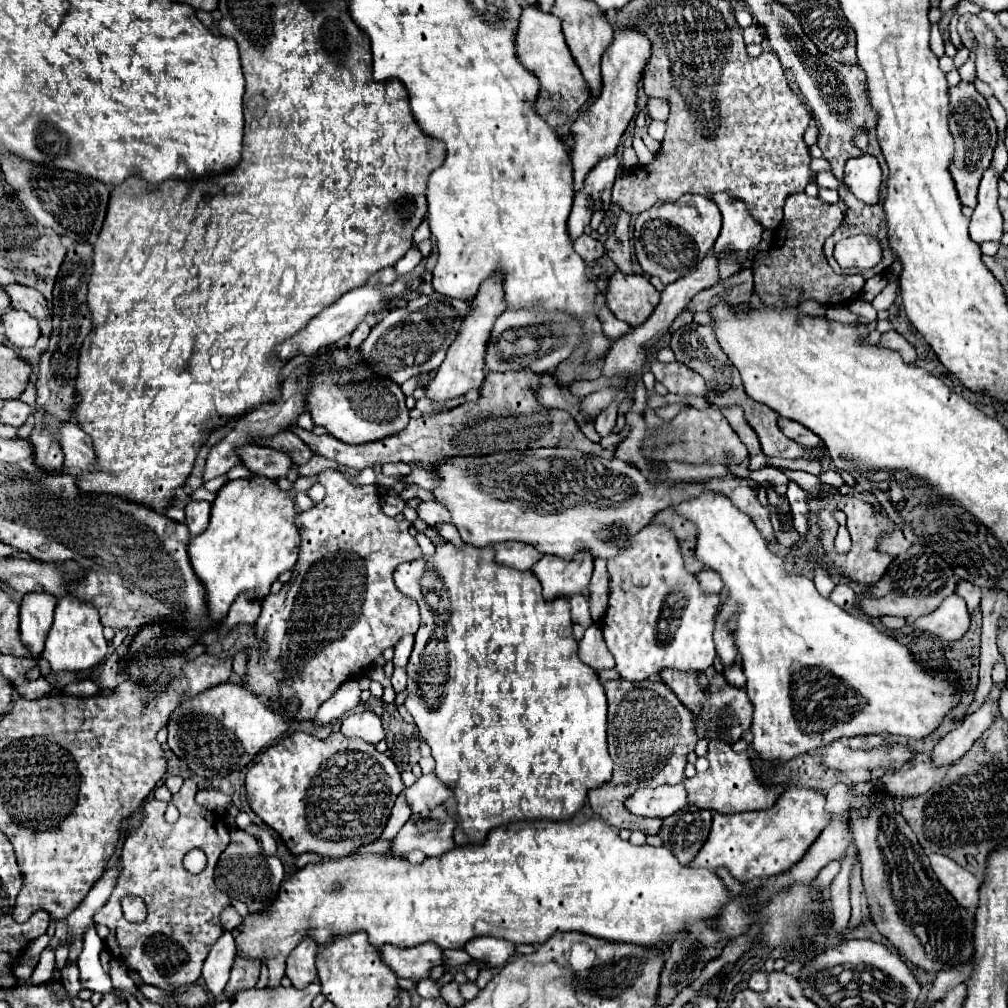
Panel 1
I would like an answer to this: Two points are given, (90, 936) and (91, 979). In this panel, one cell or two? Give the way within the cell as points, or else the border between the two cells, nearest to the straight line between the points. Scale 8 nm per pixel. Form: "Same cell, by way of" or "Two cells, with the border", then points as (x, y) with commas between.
Same cell, by way of (92, 958)

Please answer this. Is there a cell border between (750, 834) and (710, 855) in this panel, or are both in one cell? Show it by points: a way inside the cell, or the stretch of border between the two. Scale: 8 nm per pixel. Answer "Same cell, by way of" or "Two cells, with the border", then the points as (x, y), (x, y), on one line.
Same cell, by way of (738, 837)

